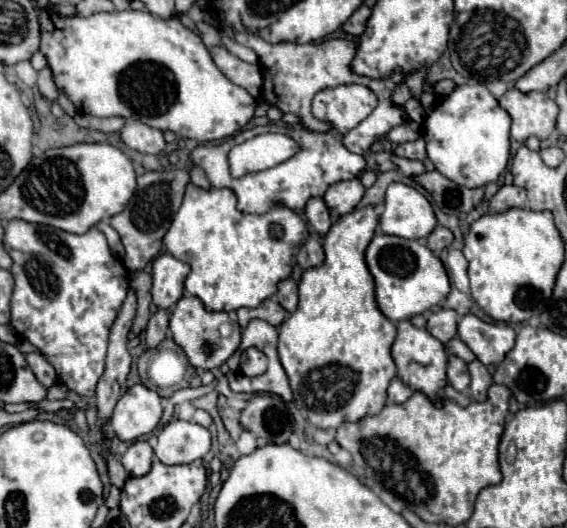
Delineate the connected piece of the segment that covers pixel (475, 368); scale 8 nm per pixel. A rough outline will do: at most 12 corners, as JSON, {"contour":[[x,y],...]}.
{"contour":[[478,360],[468,364],[470,396],[486,400],[492,376]]}

